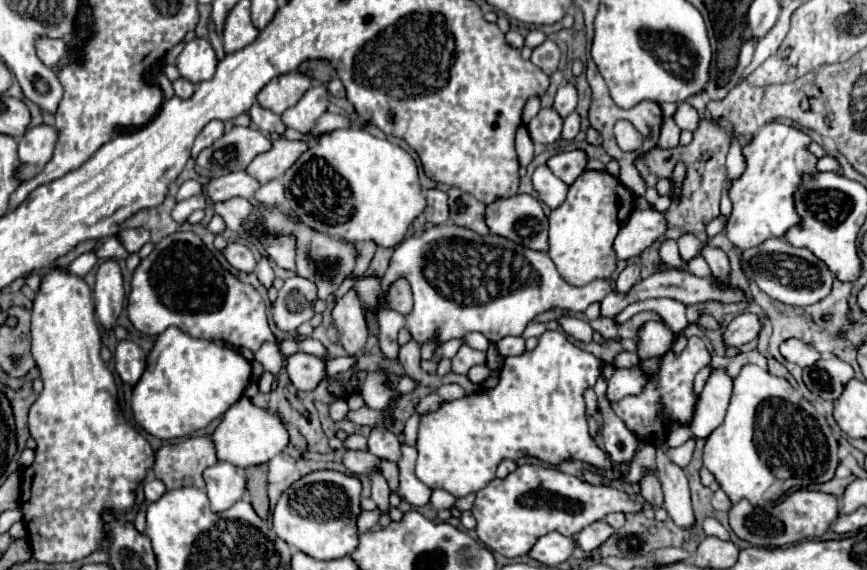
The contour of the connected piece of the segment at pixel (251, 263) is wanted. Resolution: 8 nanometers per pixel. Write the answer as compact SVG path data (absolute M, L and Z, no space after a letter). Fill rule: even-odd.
M230 243L230 245L226 245L226 249L222 253L224 253L226 261L242 273L252 273L256 269L256 257L252 255L250 247L246 247L242 243Z

